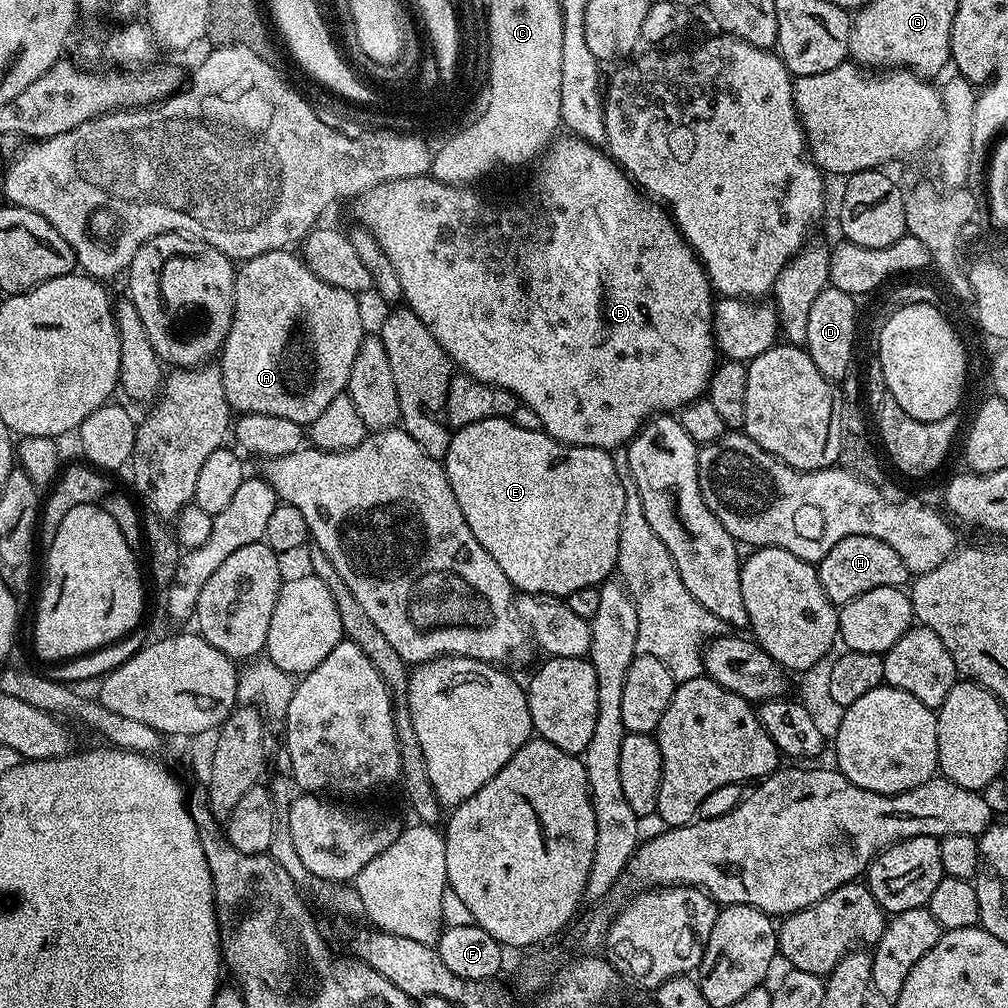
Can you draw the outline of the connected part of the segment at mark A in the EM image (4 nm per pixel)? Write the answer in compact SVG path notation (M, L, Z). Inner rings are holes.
M281 250L258 254L254 258L243 261L236 268L236 285L234 286L234 314L230 322L228 337L224 339L224 347L218 356L220 373L222 374L222 386L226 386L226 402L231 406L233 413L243 414L274 414L278 418L290 418L290 422L298 422L301 426L310 426L314 418L334 402L348 387L351 366L358 355L358 348L366 335L364 324L358 310L358 300L353 293L342 290L338 286L330 286L330 282L322 282L295 251Z

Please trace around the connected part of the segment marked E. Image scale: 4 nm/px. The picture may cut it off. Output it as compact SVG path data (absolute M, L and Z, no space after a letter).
M486 418L478 422L470 422L470 426L458 430L454 434L448 447L448 453L442 457L446 478L450 482L450 490L454 490L454 498L458 498L458 507L462 509L462 518L466 518L466 526L470 526L470 530L474 530L474 538L478 538L478 542L482 542L486 554L490 554L490 558L494 558L494 562L498 562L498 566L502 566L502 574L506 574L513 589L520 592L537 592L547 596L566 598L570 594L574 594L574 590L582 590L582 586L594 588L603 584L617 571L616 559L618 558L620 527L626 506L622 478L618 478L618 470L614 470L612 452L603 448L564 444L543 430L537 430L535 427L533 427L534 429L523 428L522 425L515 424L516 422L512 418L507 420Z

